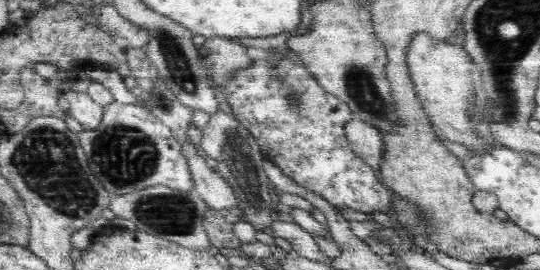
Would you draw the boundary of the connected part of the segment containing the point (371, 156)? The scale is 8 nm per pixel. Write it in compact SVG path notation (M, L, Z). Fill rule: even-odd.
M351 118L344 129L354 153L376 171L383 157L383 138L380 130L359 118Z

